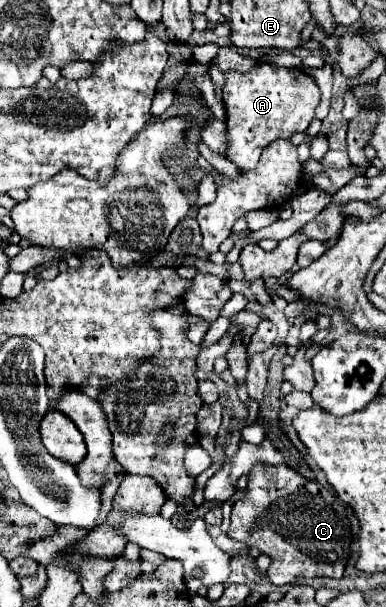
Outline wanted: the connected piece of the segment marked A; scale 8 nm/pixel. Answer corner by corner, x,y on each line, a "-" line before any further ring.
258,61
250,71
226,71
226,83
222,89
222,101
226,105
228,125
228,153
226,157
238,169
254,169
260,151
276,141
286,139
292,133
304,133
314,119
314,109
320,105
320,87
302,69
278,67
266,61

